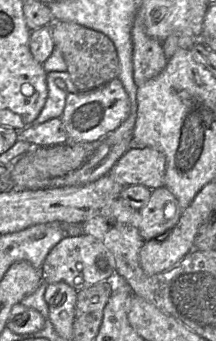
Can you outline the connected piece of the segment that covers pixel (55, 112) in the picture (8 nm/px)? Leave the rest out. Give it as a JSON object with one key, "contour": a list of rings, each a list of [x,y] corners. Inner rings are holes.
{"contour":[[[67,71],[47,73],[46,82],[48,88],[46,102],[31,126],[42,124],[52,118],[60,118],[63,114],[68,94],[79,93]],[[56,79],[61,79],[65,83],[64,89],[56,86]]]}

